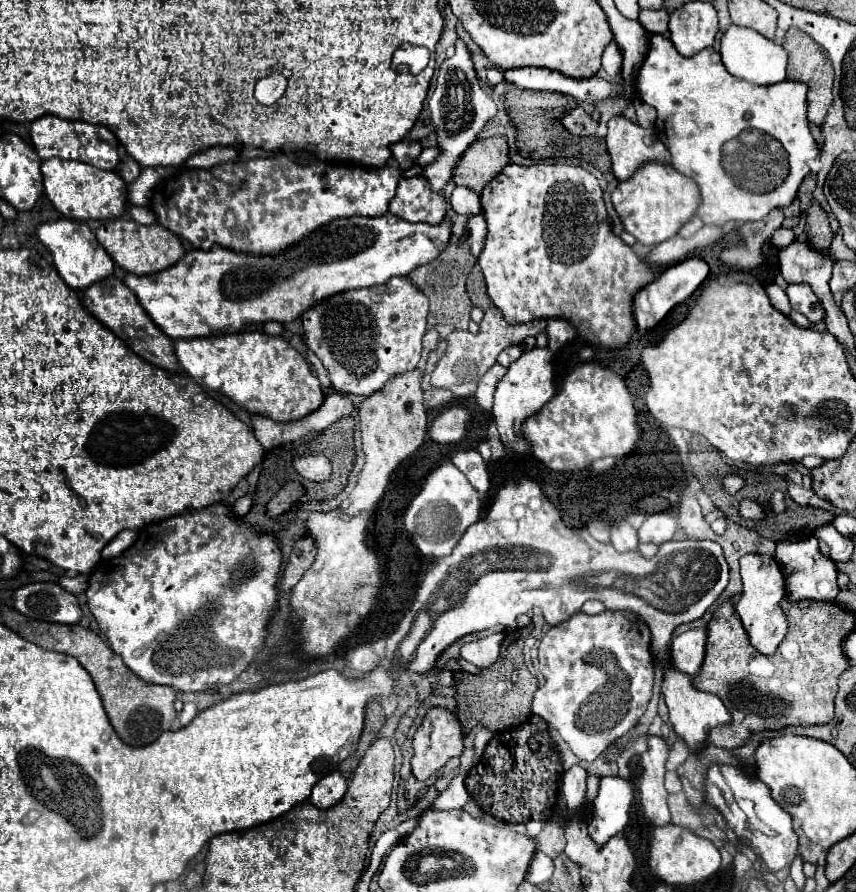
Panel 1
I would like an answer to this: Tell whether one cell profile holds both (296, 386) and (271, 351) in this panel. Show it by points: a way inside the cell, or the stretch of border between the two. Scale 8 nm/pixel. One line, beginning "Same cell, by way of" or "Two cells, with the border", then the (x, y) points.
Same cell, by way of (292, 384), (274, 362)

